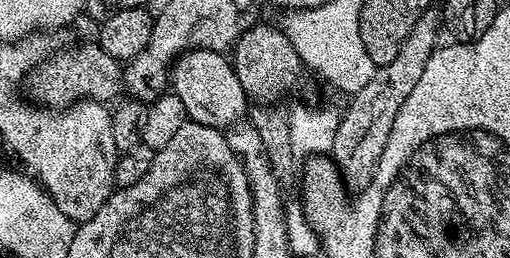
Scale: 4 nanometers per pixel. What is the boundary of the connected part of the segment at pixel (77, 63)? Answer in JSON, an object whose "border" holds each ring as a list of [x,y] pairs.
{"border":[[[96,42],[56,52],[41,60],[24,81],[25,91],[33,103],[57,110],[68,108],[80,100],[96,100],[99,104],[109,105],[110,100],[123,95],[123,65],[116,58],[112,58],[112,54],[104,54],[104,50]]]}

